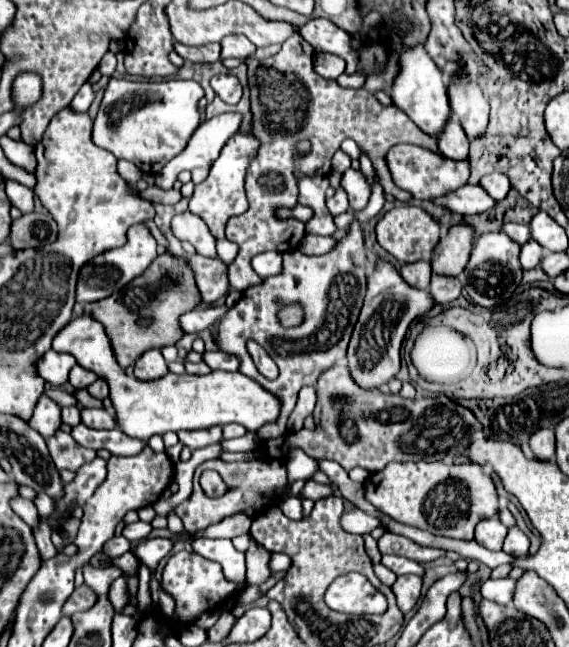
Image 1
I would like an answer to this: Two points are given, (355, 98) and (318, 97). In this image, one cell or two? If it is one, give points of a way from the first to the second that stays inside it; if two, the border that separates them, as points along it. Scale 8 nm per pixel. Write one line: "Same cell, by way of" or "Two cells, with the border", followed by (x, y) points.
Same cell, by way of (338, 100)

